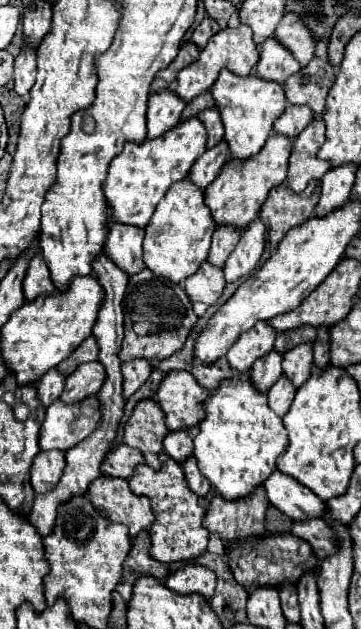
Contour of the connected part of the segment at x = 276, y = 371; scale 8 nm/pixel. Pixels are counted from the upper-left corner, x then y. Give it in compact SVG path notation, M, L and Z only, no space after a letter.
M276 351L262 357L262 361L258 361L258 365L254 365L254 369L250 371L250 383L260 393L268 393L270 385L274 385L280 377L282 377L282 355Z

